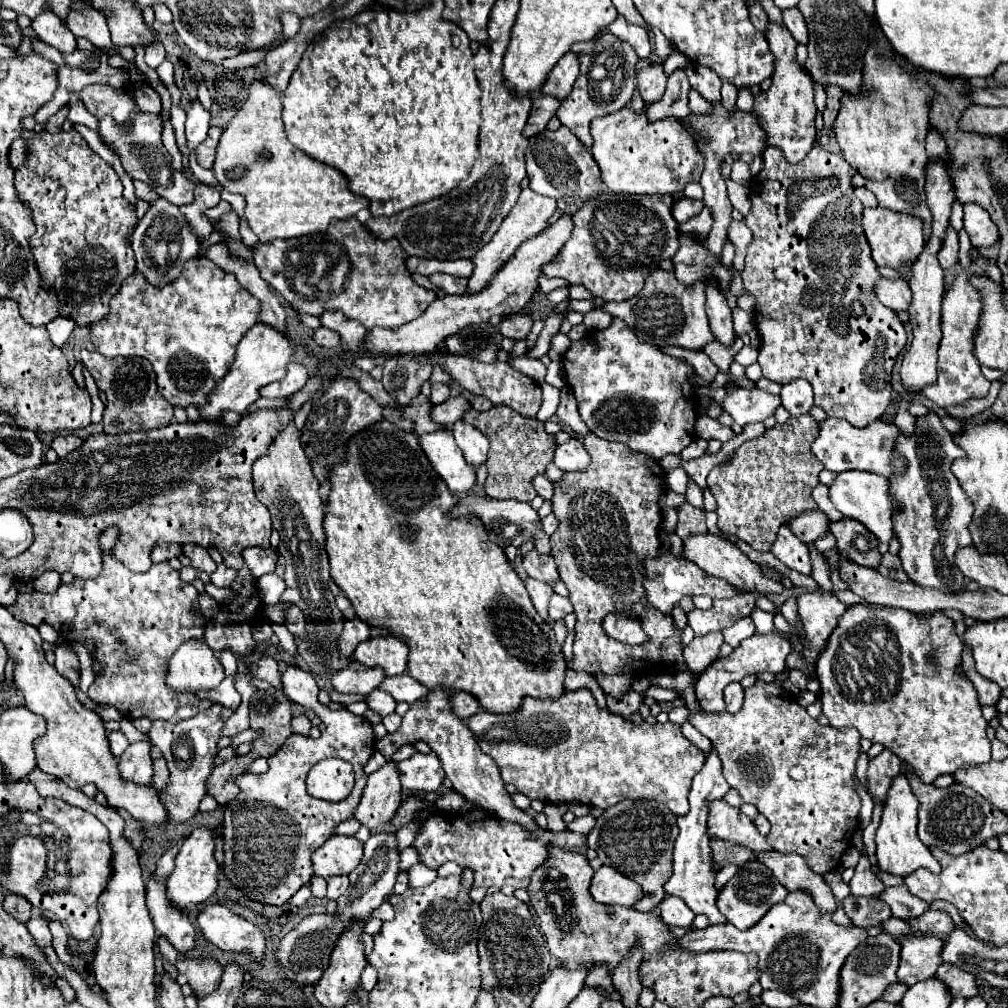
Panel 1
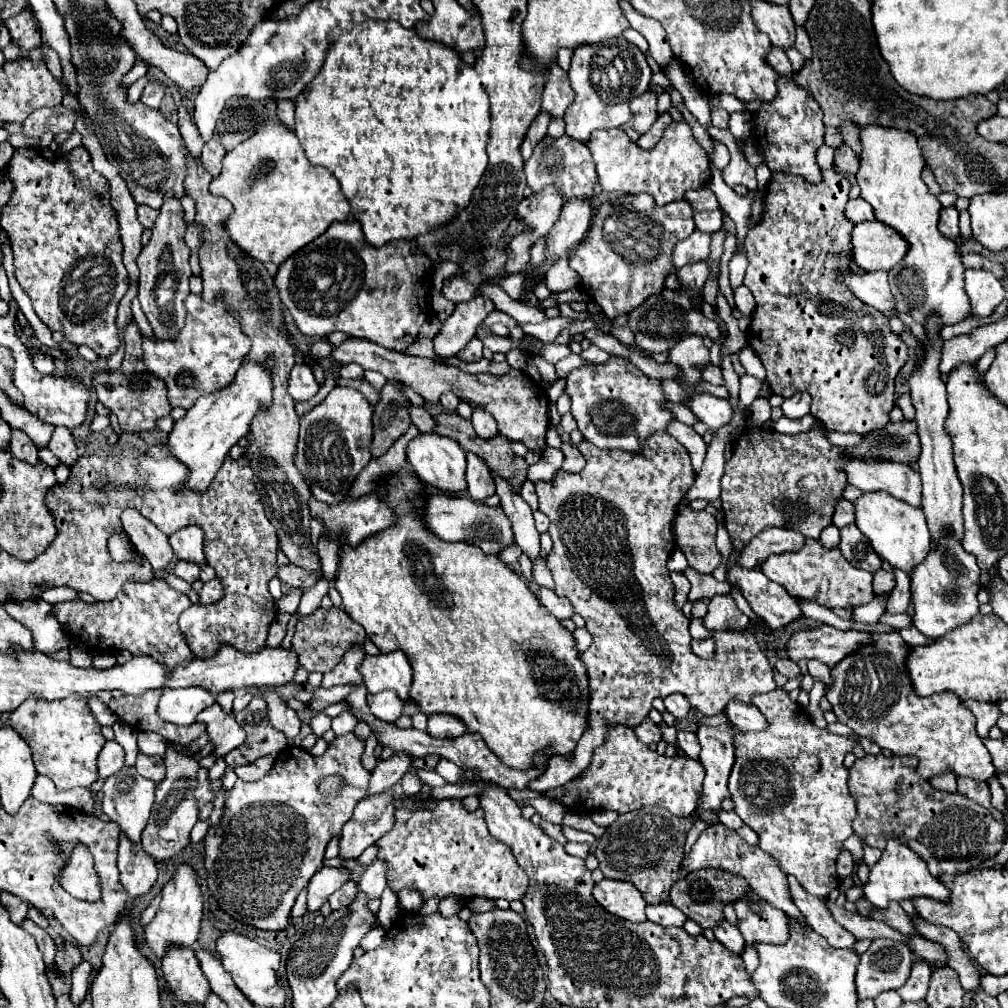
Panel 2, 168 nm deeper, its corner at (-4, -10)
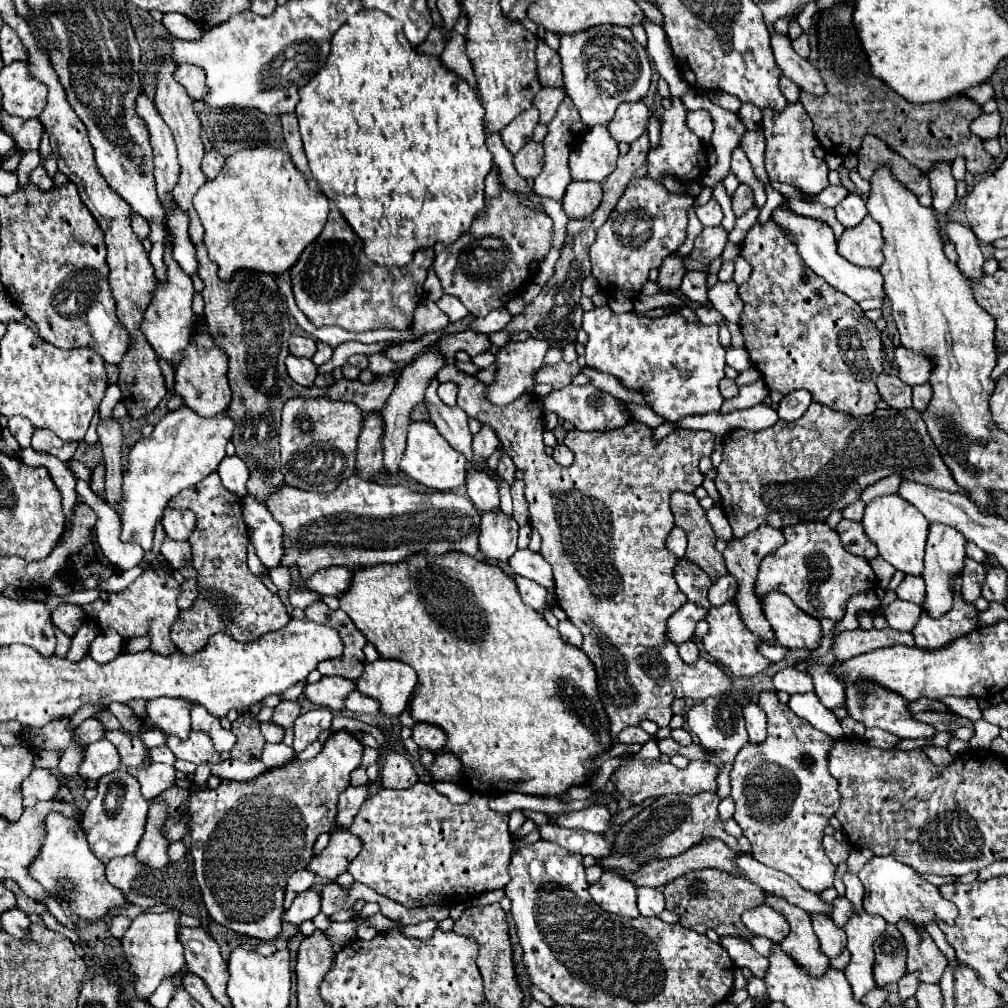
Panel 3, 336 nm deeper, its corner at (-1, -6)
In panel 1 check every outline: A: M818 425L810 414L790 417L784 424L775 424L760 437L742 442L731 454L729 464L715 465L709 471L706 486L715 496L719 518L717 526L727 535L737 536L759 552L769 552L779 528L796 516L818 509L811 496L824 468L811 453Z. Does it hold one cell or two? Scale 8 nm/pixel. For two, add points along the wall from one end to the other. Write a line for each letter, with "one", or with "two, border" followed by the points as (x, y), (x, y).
A: one

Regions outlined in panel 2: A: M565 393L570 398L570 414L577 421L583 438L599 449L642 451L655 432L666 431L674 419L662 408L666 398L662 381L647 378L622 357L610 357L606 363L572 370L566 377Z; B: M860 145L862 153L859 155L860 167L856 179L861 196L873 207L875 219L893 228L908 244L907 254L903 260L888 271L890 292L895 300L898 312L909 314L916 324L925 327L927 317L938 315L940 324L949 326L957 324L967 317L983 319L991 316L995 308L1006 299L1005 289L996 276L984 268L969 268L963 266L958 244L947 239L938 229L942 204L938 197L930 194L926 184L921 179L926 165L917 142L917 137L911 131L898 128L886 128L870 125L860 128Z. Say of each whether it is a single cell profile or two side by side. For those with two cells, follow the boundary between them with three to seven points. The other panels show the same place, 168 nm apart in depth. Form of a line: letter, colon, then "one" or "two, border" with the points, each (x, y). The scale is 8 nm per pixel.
A: one
B: two, border (966, 269), (963, 273), (963, 279), (964, 289), (970, 304), (969, 315)

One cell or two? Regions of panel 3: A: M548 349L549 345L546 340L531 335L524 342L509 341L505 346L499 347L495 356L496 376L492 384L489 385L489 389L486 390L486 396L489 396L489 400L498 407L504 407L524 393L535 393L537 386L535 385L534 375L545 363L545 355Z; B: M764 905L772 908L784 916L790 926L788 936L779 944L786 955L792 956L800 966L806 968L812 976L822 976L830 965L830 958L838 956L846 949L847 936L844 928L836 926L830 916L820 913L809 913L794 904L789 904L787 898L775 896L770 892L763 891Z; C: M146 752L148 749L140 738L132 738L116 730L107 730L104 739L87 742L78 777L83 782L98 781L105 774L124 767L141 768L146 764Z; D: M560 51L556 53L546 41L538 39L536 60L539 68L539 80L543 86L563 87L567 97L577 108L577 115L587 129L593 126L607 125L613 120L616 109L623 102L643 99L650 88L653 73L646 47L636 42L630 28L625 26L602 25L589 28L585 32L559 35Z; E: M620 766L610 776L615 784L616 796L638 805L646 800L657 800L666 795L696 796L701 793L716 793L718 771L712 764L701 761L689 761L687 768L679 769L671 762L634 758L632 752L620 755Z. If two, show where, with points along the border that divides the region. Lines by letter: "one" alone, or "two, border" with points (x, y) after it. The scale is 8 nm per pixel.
A: one
B: two, border (810, 913), (810, 923), (818, 940), (819, 948), (829, 959)
C: two, border (104, 738), (116, 748), (122, 767)
D: two, border (557, 53), (560, 60), (563, 87)
E: one

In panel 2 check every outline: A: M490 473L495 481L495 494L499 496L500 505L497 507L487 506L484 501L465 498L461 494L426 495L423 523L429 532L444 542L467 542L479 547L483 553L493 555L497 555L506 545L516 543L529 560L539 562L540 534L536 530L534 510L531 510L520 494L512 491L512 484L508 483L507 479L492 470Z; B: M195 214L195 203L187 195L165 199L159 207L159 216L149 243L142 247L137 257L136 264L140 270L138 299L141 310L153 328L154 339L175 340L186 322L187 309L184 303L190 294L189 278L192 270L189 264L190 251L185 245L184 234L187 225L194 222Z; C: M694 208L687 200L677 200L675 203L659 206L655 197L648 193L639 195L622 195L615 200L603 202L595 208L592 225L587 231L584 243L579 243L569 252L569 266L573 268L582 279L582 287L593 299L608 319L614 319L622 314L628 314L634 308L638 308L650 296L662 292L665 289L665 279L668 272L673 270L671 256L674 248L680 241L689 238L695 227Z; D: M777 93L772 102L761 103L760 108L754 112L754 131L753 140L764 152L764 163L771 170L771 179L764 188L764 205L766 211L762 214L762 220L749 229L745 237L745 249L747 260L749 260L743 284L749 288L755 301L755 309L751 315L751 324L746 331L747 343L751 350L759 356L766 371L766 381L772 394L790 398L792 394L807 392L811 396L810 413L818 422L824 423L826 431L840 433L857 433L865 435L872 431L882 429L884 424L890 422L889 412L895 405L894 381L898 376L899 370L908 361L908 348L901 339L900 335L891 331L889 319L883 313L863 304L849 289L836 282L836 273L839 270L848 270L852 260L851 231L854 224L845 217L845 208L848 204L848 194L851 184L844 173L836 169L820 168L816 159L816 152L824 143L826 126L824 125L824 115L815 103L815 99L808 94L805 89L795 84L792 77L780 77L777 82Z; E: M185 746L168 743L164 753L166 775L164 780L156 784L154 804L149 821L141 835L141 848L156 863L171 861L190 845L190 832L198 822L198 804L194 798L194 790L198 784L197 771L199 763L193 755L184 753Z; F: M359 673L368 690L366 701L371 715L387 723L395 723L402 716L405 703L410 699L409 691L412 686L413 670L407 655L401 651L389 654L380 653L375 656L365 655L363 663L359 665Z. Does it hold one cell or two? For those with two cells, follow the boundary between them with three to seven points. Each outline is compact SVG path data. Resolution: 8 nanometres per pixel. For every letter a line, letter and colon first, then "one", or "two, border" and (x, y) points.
A: two, border (500, 505), (502, 512), (510, 521), (514, 542)
B: two, border (180, 197), (183, 221), (186, 225)
C: one
D: two, border (823, 170), (822, 178), (816, 183), (811, 183), (800, 175), (783, 171), (772, 173)
E: one
F: two, border (368, 693), (392, 690), (405, 702)

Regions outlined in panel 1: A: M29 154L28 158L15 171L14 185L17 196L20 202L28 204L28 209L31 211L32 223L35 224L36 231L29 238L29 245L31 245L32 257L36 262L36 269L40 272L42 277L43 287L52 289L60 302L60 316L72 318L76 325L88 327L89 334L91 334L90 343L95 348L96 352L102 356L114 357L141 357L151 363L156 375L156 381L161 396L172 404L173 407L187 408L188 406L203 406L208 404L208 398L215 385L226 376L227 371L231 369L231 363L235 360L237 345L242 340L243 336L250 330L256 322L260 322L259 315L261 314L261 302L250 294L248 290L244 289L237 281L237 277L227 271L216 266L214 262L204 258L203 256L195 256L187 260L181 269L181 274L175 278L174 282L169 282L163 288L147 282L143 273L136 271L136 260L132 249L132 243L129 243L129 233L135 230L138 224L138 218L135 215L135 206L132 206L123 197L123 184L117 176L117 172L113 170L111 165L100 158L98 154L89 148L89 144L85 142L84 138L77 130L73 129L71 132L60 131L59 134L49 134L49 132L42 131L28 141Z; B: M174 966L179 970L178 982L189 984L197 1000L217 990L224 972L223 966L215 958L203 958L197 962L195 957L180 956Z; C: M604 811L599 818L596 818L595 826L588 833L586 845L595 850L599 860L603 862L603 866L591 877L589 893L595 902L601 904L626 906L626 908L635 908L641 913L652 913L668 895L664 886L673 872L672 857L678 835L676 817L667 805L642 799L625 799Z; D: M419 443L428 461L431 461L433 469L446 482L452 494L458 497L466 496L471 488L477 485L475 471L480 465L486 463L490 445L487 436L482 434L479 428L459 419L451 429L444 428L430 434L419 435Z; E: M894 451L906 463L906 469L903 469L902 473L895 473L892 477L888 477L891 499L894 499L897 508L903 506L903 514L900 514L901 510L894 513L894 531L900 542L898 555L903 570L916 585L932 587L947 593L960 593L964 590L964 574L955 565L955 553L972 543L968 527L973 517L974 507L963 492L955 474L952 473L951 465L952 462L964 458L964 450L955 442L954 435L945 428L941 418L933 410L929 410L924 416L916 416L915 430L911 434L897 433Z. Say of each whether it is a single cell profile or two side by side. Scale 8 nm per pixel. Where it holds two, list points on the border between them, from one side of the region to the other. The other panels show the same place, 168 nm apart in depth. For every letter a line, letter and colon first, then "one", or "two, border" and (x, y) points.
A: two, border (135, 271), (122, 282), (110, 299), (106, 315), (100, 320), (94, 321), (88, 327)
B: one
C: two, border (603, 865), (614, 867), (640, 887), (642, 896), (632, 907)
D: two, border (450, 429), (454, 442), (462, 452), (464, 459), (475, 469)
E: one

